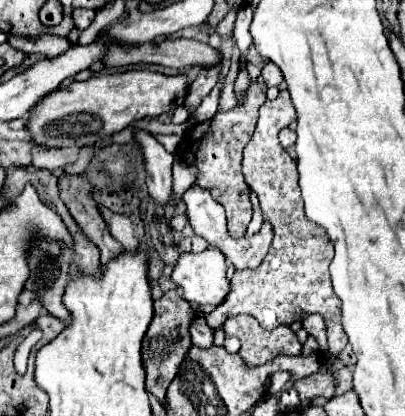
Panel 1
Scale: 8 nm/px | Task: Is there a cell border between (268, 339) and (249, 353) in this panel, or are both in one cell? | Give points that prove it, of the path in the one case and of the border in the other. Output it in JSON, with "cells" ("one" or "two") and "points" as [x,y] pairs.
{"cells":"one","points":[[259,347]]}

